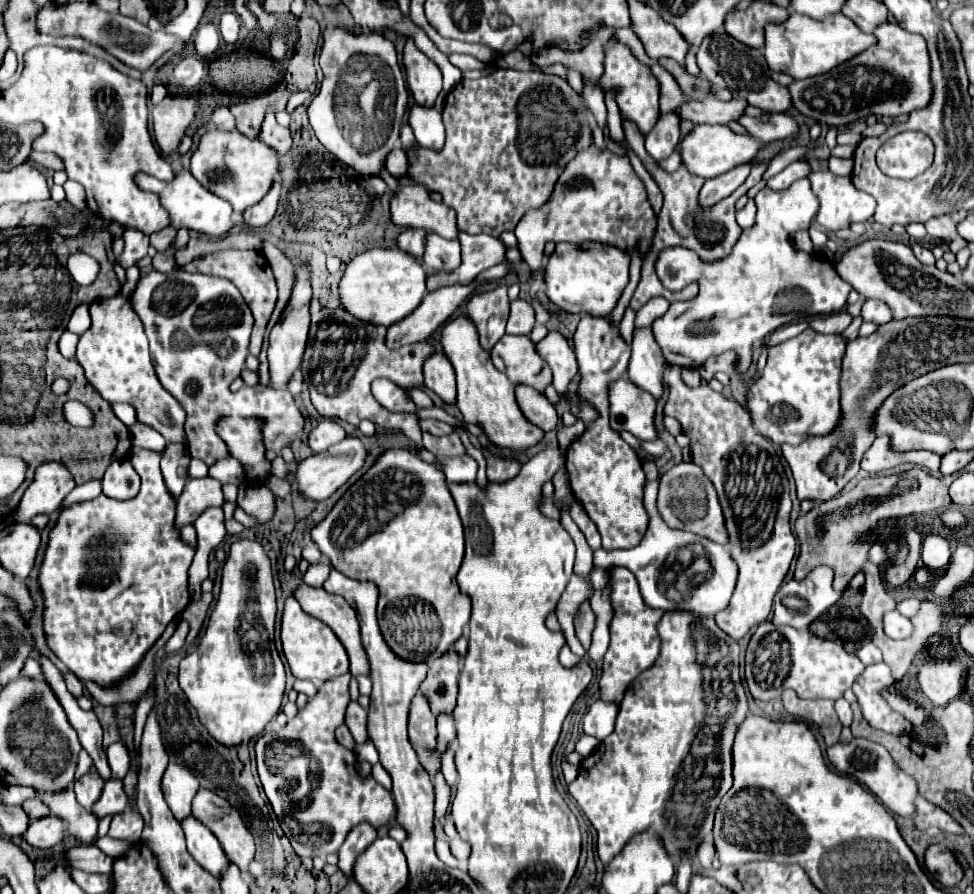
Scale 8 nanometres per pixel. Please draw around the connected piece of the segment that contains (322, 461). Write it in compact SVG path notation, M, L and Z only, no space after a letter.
M345 437L341 443L333 445L331 449L323 453L315 453L309 459L299 463L299 469L295 473L295 481L299 485L299 491L313 499L313 501L325 501L331 497L339 487L343 487L363 465L367 459L367 449L359 437Z

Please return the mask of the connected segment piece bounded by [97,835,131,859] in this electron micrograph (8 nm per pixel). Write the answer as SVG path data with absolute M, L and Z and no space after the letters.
M101 837L99 841L97 841L97 847L103 851L103 853L107 853L109 857L121 857L129 847L131 847L131 843L129 841L111 841L111 837Z

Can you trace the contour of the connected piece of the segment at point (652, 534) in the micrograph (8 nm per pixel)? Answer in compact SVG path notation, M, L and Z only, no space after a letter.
M651 481L644 487L643 503L649 513L649 529L643 541L637 547L625 551L599 549L593 555L593 563L603 569L619 565L633 571L639 581L643 601L653 609L715 615L727 607L733 595L737 581L735 561L731 559L727 547L713 543L703 535L667 527L663 519L657 513L653 513L657 501L657 485L657 481Z

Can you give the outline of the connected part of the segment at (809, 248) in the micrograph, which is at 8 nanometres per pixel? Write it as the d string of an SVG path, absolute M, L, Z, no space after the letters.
M807 230L797 231L793 235L792 242L794 247L799 250L802 250L809 254L814 252L814 246Z

